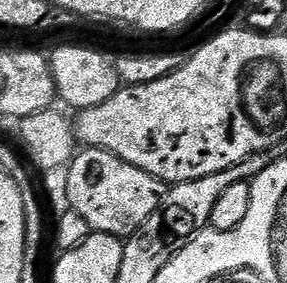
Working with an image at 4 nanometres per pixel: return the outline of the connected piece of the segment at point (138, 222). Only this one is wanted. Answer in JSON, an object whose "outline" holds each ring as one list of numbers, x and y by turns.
{"outline":[[81,149,73,157,66,173,68,183,64,190,68,193,70,209,86,220,89,231,113,234,121,240,127,239,128,235,142,228,150,216,154,216,166,193,165,183,150,176,150,172,142,172,142,168,134,168,134,164,126,164,126,160,105,150]]}

